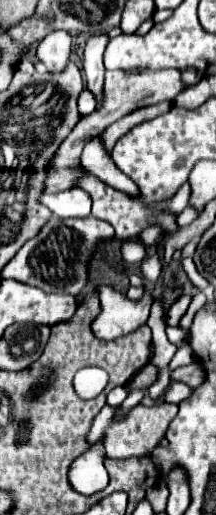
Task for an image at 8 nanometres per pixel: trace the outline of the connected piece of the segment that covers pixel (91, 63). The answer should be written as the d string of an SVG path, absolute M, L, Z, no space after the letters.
M98 34L88 38L84 46L84 76L86 76L86 86L96 94L98 104L102 98L102 80L104 80L104 64L102 64L102 54L108 46L110 38L106 34Z

